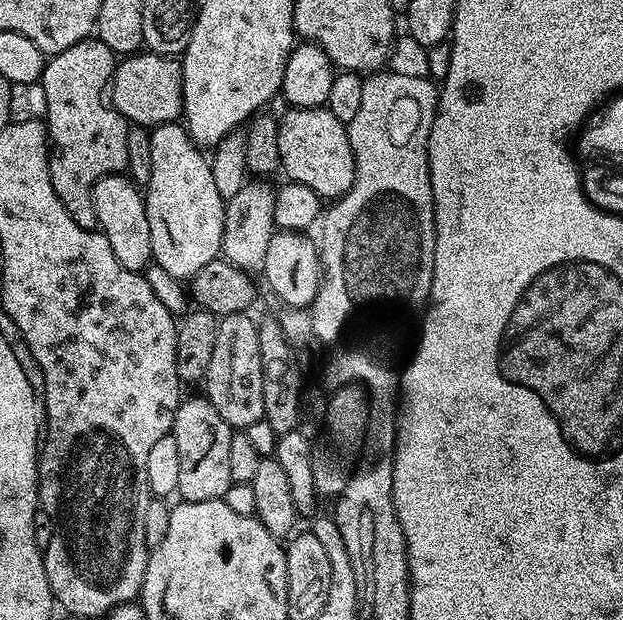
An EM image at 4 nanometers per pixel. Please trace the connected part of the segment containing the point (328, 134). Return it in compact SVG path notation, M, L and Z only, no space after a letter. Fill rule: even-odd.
M295 106L286 109L285 115L280 115L277 127L279 128L279 156L280 169L285 170L284 177L291 182L307 184L311 192L315 192L323 200L336 200L342 198L351 188L355 180L355 156L351 152L351 140L346 123L335 120L327 108L312 106L303 108Z

